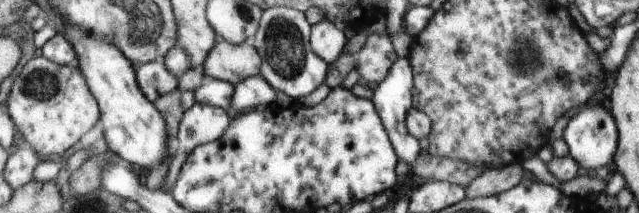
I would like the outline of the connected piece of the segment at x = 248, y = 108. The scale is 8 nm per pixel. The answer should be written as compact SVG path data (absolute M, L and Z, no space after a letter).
M261 76L245 79L235 86L232 107L238 114L255 111L259 105L274 106L277 91Z

